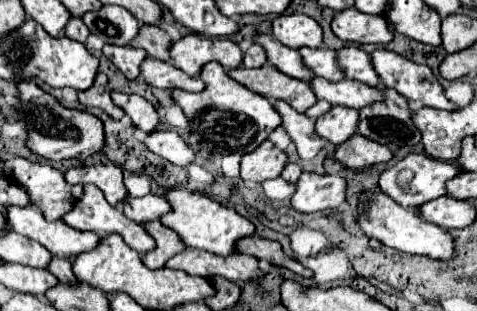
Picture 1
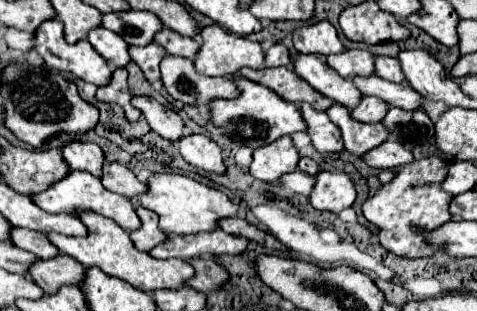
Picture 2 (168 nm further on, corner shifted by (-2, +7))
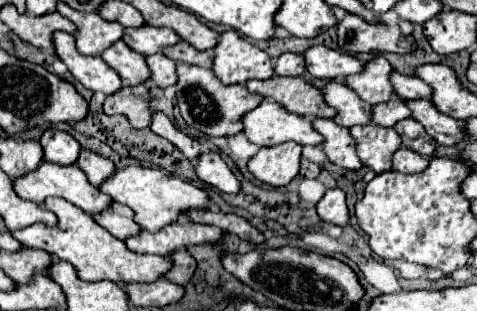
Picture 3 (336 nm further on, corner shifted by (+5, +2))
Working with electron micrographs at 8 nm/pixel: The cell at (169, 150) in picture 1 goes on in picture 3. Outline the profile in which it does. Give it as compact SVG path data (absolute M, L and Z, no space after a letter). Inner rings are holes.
M218 152L200 154L200 158L196 158L196 162L194 162L194 170L200 180L218 188L220 192L228 192L228 194L240 192L240 184L236 180L236 176L224 164L224 160L220 158Z

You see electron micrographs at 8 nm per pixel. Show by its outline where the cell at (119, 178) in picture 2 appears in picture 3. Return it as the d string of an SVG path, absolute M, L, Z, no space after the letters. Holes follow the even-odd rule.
M82 150L76 164L88 176L88 182L92 186L100 186L108 178L112 178L112 174L116 172L116 166L112 160L100 156L100 154L94 154L90 150Z

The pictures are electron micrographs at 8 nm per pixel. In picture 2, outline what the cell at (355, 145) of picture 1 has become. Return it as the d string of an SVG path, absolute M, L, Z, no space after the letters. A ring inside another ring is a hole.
M385 141L383 145L379 145L379 149L373 149L363 159L367 161L367 165L379 167L379 169L393 169L393 167L401 167L415 161L413 153L397 141Z

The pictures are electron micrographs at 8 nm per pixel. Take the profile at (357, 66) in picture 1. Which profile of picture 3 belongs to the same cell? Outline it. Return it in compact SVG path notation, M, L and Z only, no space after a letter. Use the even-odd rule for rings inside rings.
M392 72L390 76L390 82L392 82L392 88L394 88L394 94L398 94L400 98L406 98L406 100L412 100L412 98L430 98L432 90L426 82L422 82L420 78L416 76L404 76L400 72Z

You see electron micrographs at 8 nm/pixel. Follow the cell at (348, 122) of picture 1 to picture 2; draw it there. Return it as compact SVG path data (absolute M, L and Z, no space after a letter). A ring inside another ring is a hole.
M363 97L357 109L351 111L351 117L357 117L357 121L363 123L377 123L383 121L383 117L389 111L389 103L385 103L379 97Z

